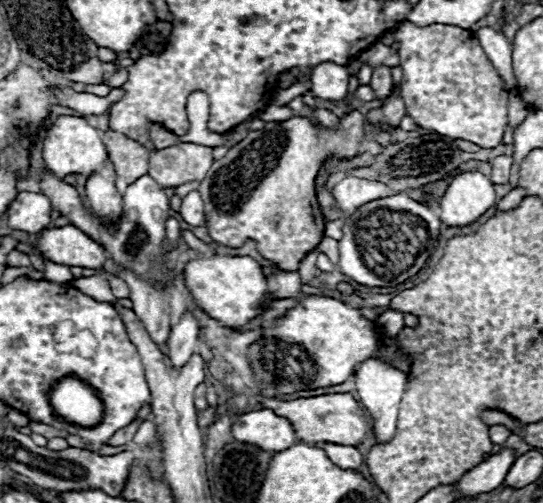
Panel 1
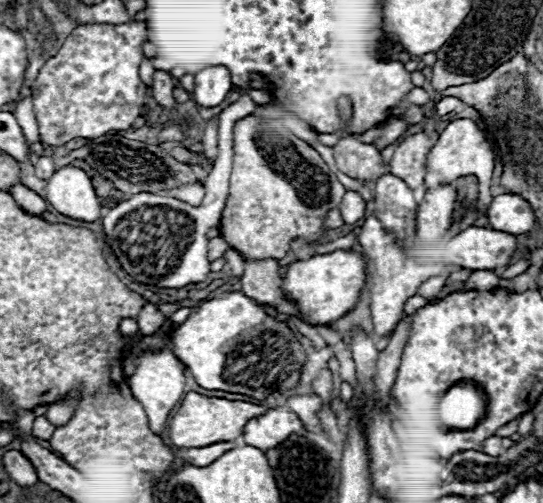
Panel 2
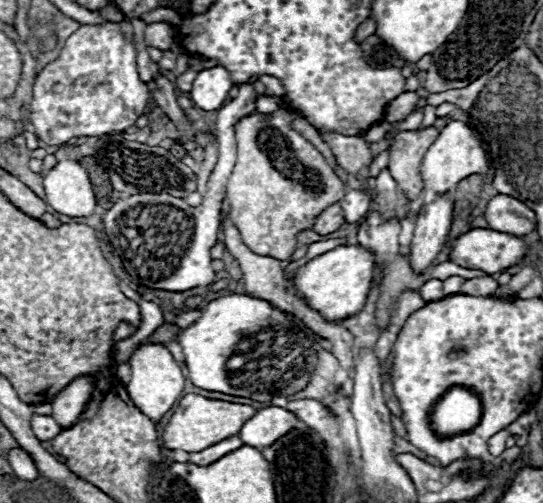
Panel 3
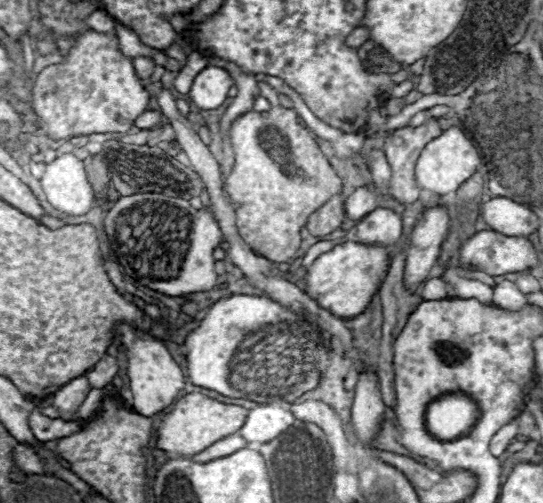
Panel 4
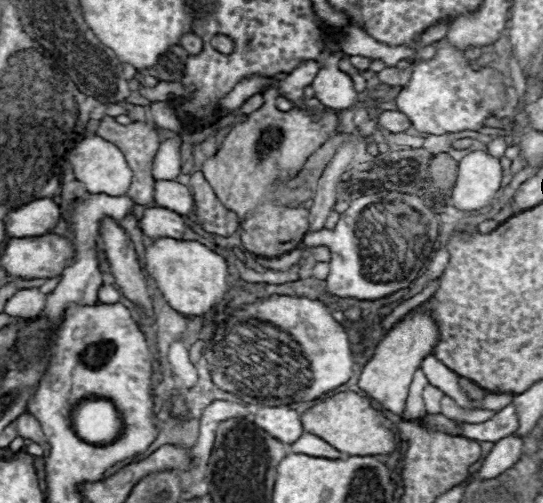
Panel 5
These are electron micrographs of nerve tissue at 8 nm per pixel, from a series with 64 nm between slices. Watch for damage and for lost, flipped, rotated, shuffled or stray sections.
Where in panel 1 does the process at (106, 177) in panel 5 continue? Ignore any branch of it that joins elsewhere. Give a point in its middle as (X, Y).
(70, 146)

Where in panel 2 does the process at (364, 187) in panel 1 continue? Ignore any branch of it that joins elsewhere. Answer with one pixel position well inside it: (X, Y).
(193, 195)

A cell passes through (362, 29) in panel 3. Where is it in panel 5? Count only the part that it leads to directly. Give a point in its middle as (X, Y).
(190, 43)

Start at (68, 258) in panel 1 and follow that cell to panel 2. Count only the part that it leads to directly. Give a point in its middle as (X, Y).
(478, 249)

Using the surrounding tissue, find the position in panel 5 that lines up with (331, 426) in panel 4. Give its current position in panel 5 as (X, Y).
(211, 426)

